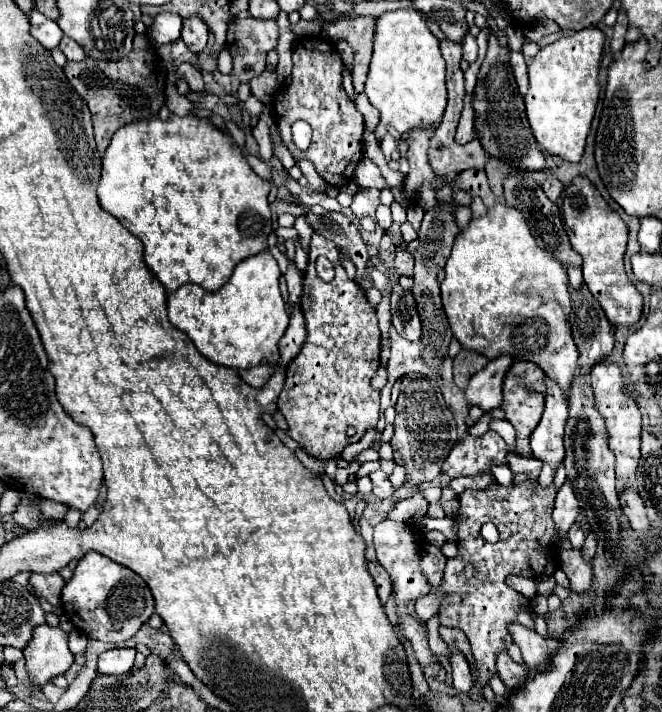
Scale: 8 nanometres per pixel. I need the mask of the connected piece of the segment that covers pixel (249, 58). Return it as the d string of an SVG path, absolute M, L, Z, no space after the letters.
M233 20L227 30L233 54L233 74L239 82L249 82L265 68L265 56L277 46L279 30L275 20Z

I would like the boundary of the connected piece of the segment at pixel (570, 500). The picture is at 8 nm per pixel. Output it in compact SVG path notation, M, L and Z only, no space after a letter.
M563 484L557 492L557 498L555 498L555 510L553 510L553 520L555 520L555 526L563 532L567 532L571 528L571 524L577 520L579 516L579 500L571 488L571 484Z

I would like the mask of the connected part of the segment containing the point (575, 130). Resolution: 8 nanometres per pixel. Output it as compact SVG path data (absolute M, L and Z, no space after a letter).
M591 26L545 46L529 64L529 92L525 96L525 106L531 130L543 150L567 162L579 162L585 150L585 138L601 92L599 64L603 46L605 34Z

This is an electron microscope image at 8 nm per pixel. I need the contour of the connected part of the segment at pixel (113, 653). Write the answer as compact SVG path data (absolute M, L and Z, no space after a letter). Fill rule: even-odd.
M113 648L99 656L99 674L125 674L133 668L135 660L135 648Z

